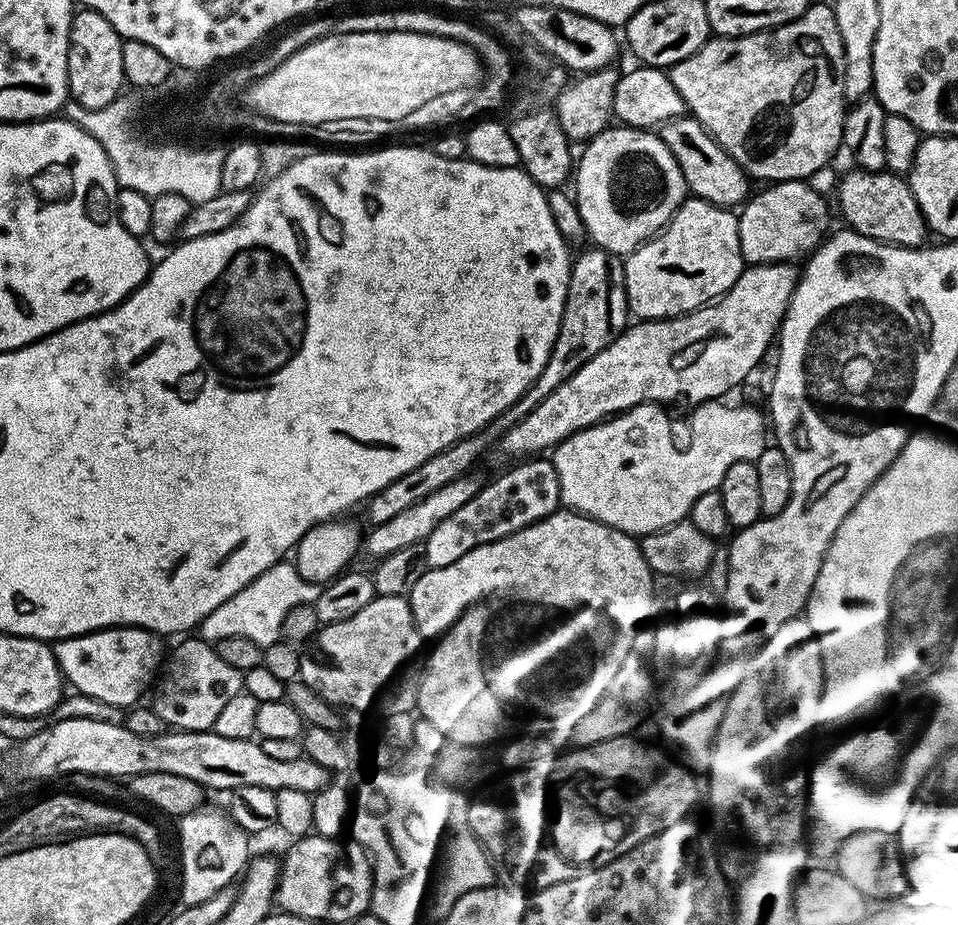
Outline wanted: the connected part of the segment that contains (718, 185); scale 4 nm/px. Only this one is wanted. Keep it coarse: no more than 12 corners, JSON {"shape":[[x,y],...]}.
{"shape":[[685,114],[658,135],[695,199],[729,210],[750,177]]}

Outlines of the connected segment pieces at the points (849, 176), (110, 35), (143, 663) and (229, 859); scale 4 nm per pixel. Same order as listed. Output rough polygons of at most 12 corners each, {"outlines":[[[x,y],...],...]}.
{"outlines":[[[903,175],[840,180],[849,229],[919,248],[930,229]],[[102,14],[73,15],[68,90],[105,108],[126,84],[123,45]],[[102,628],[52,644],[79,695],[127,710],[166,660],[157,633]],[[208,806],[179,817],[185,905],[229,887],[249,837]]]}

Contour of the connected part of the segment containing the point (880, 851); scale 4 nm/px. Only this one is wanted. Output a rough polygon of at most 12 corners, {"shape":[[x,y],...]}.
{"shape":[[893,833],[850,834],[834,853],[842,878],[872,902],[909,891]]}

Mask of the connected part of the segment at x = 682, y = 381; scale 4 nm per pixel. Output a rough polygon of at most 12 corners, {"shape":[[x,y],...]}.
{"shape":[[797,265],[641,320],[519,420],[539,457],[640,404],[720,400],[759,366]]}

